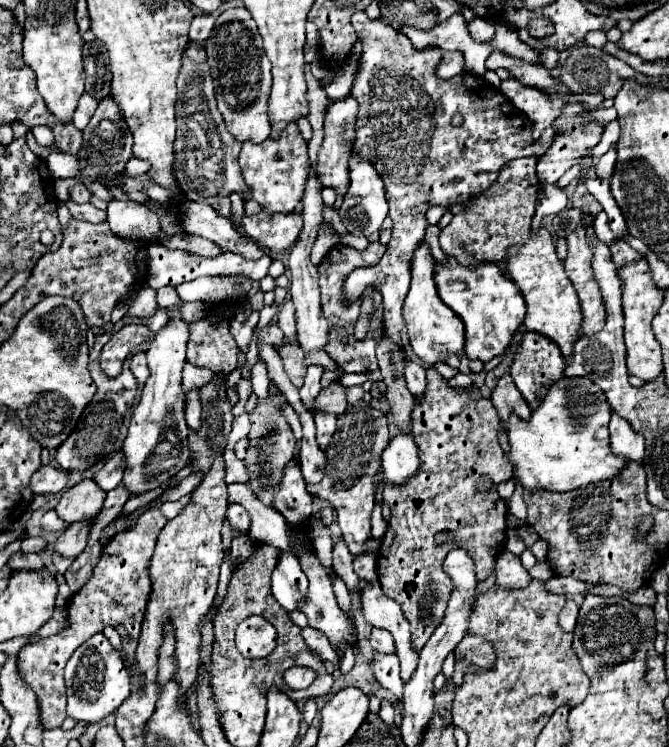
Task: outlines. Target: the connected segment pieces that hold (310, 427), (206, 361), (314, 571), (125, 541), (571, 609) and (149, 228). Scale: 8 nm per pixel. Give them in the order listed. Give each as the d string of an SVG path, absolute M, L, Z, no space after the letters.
M295 401L291 405L297 411L297 415L301 419L301 427L303 427L303 439L301 439L301 451L299 451L301 473L307 483L319 483L323 479L323 471L325 471L325 453L315 443L313 415L299 401Z
M223 307L223 323L211 327L211 319L203 319L191 325L191 337L187 343L187 361L207 367L211 371L231 373L237 367L237 343L229 333L231 311L235 307Z
M303 549L301 555L299 555L299 561L301 561L301 567L303 567L307 579L309 579L307 601L303 601L303 603L299 605L299 611L303 611L303 613L307 615L309 627L321 629L321 631L329 637L331 645L333 645L333 647L339 647L339 649L343 651L343 649L345 649L345 643L351 643L351 629L353 629L353 625L347 621L347 617L343 615L343 611L341 611L339 605L337 605L337 599L335 599L335 593L333 593L333 587L331 587L331 579L329 579L329 575L327 575L325 567L321 567L321 563L319 563L319 559L315 557L313 551Z
M149 509L129 529L111 537L101 551L101 559L93 569L91 579L69 601L69 627L63 633L21 647L17 655L17 671L37 695L39 721L45 731L61 727L63 719L67 717L66 686L63 681L65 663L81 643L85 643L91 635L101 633L105 625L111 625L119 631L123 639L121 651L125 653L125 665L129 671L135 671L135 649L141 631L141 621L145 615L145 603L151 591L147 567L153 555L157 533L163 529L165 523L167 519L161 515L161 511Z
M569 599L569 601L565 603L565 607L561 609L561 613L559 613L559 625L561 625L565 631L573 631L573 629L575 629L577 611L579 611L579 607L577 607L577 603L575 603L573 599Z
M111 201L107 207L107 221L117 237L129 237L129 241L151 241L159 237L159 217L145 205Z

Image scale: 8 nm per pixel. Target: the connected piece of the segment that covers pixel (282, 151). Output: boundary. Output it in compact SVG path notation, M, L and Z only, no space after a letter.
M297 123L289 125L289 129L285 129L285 137L277 137L277 141L273 141L273 137L267 137L261 143L245 141L239 153L239 165L243 179L249 187L247 193L241 193L243 201L257 201L261 205L261 211L265 213L289 213L301 201L309 169L309 157L307 143L299 133Z

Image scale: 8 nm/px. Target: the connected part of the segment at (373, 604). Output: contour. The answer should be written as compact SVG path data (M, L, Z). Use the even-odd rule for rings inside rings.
M367 585L361 593L361 601L363 601L363 615L367 623L371 623L373 627L387 629L395 637L395 645L397 645L395 653L401 661L401 677L403 681L407 681L417 667L419 653L411 645L409 623L399 603L385 597L379 585Z

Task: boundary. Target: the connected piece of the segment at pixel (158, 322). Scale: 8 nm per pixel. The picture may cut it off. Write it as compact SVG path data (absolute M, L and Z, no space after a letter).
M157 307L151 317L127 317L127 315L125 315L121 321L114 324L114 327L119 329L123 327L123 325L127 325L127 323L143 323L143 325L147 325L147 327L151 329L151 333L155 335L159 329L163 329L163 327L169 323L169 315L167 315L167 309Z

